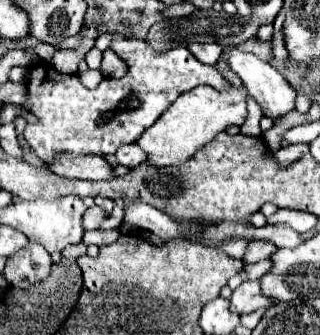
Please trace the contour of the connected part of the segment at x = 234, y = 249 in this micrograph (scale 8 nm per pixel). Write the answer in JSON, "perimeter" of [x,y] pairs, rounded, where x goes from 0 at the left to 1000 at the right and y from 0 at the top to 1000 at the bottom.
{"perimeter":[[[709,719],[703,731],[672,731],[672,737],[678,737],[678,743],[697,743],[697,749],[716,755],[722,767],[753,773],[759,755],[766,755],[766,743],[772,743],[772,719]]]}

